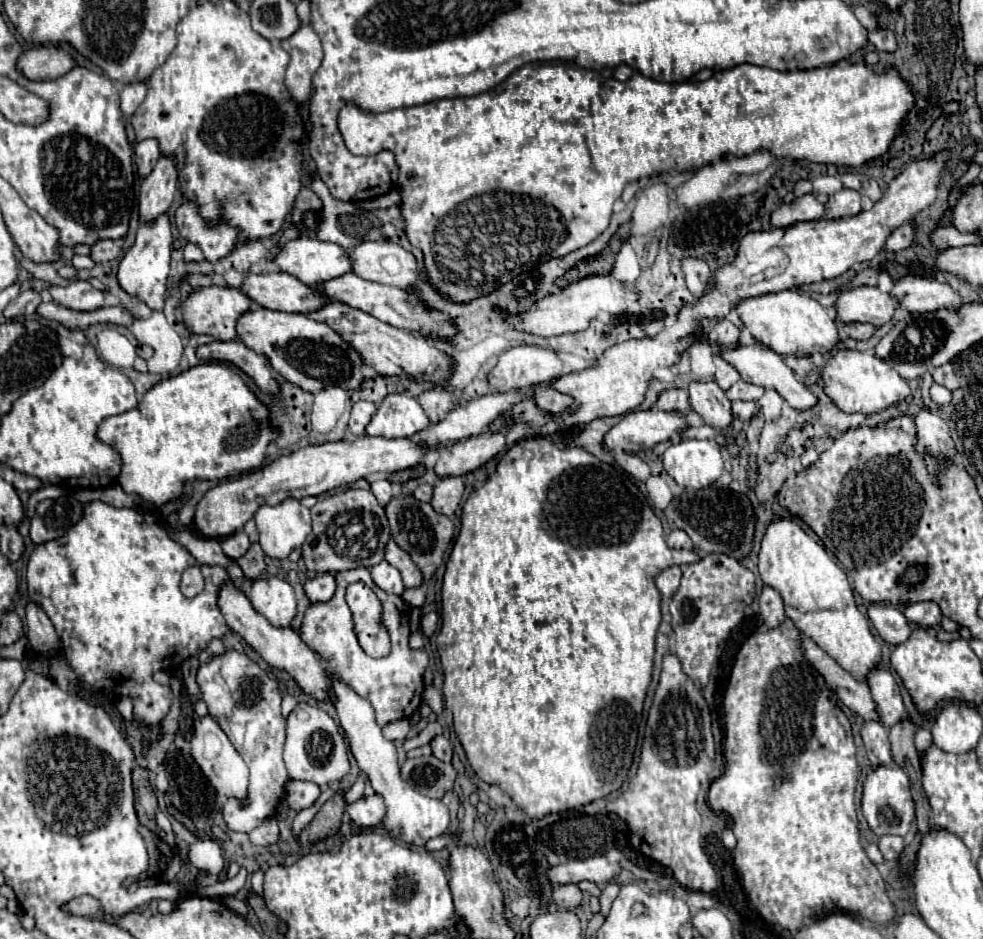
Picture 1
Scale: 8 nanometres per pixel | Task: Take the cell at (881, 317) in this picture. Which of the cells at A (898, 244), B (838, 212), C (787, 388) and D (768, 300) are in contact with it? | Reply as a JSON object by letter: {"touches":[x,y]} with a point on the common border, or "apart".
{"A":"apart","B":"apart","C":"apart","D":{"touches":[834,320]}}

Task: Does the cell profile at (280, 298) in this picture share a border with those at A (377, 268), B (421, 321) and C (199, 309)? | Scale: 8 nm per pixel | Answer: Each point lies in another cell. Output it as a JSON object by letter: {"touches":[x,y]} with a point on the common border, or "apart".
{"A":"apart","B":{"touches":[320,292]},"C":{"touches":[247,296]}}

